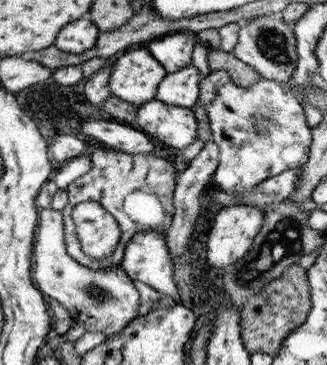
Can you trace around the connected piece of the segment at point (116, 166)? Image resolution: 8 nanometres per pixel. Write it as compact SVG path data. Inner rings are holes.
M91 145L87 151L92 167L90 171L78 177L68 187L68 203L63 214L65 224L65 247L71 253L72 259L84 264L94 270L106 270L112 266L120 265L125 256L125 248L132 242L134 235L144 231L166 233L173 224L172 213L176 211L174 204L174 187L178 171L174 169L175 164L166 161L165 158L152 157L150 155L130 155L116 149L109 149L102 145ZM82 202L99 203L107 210L118 223L121 239L116 250L107 258L97 261L85 255L84 248L76 229L76 222L72 219L73 211Z

